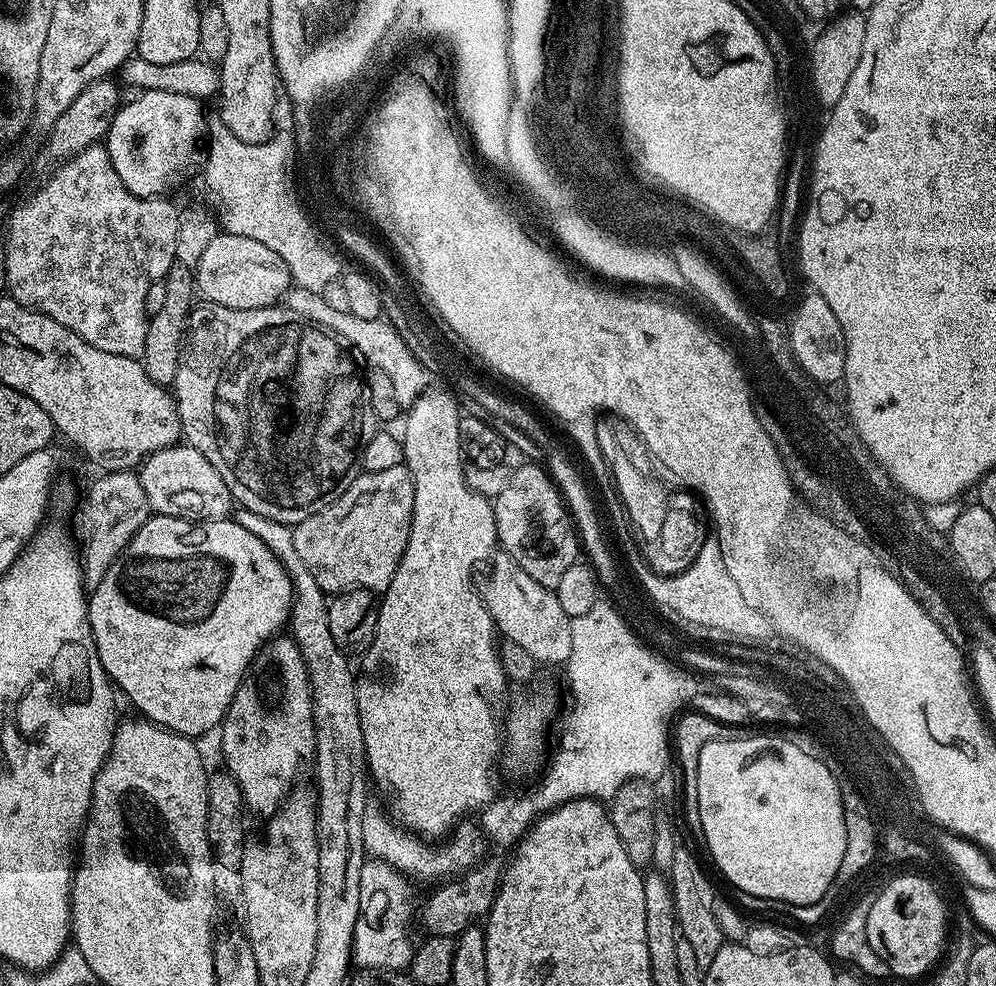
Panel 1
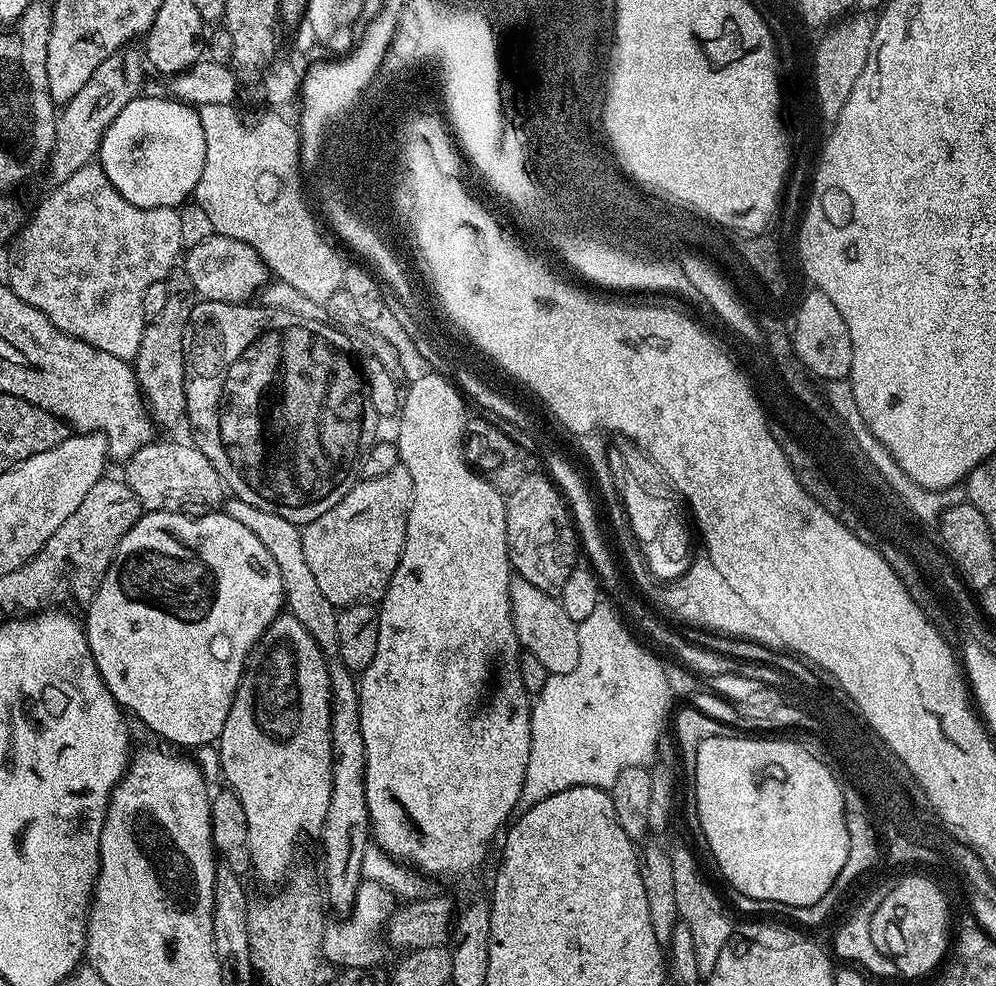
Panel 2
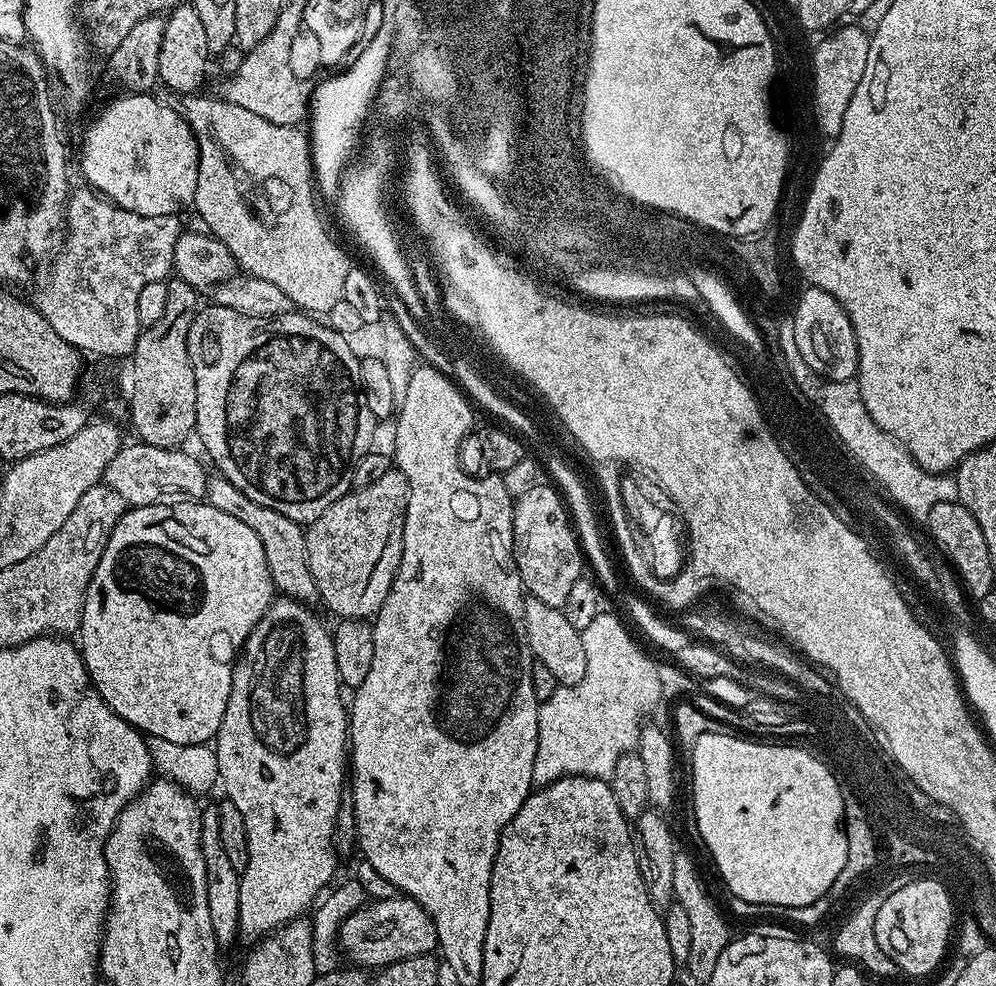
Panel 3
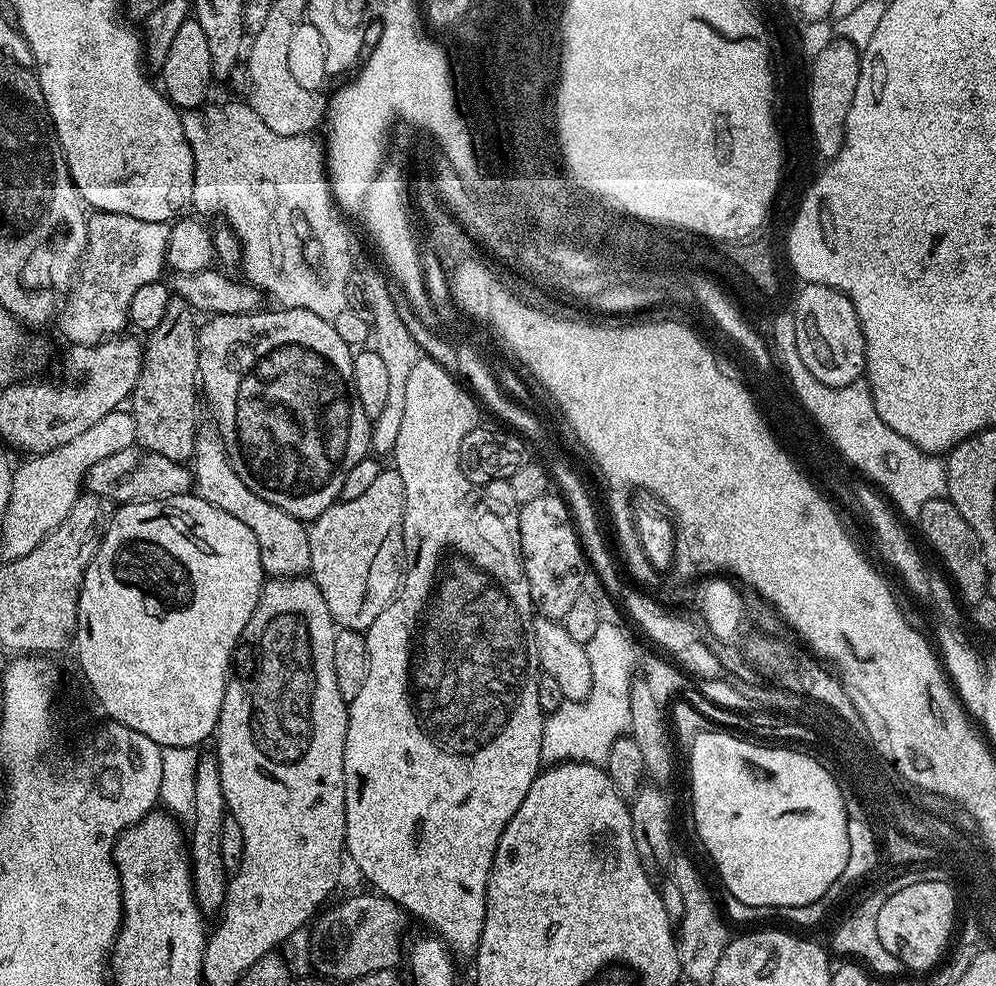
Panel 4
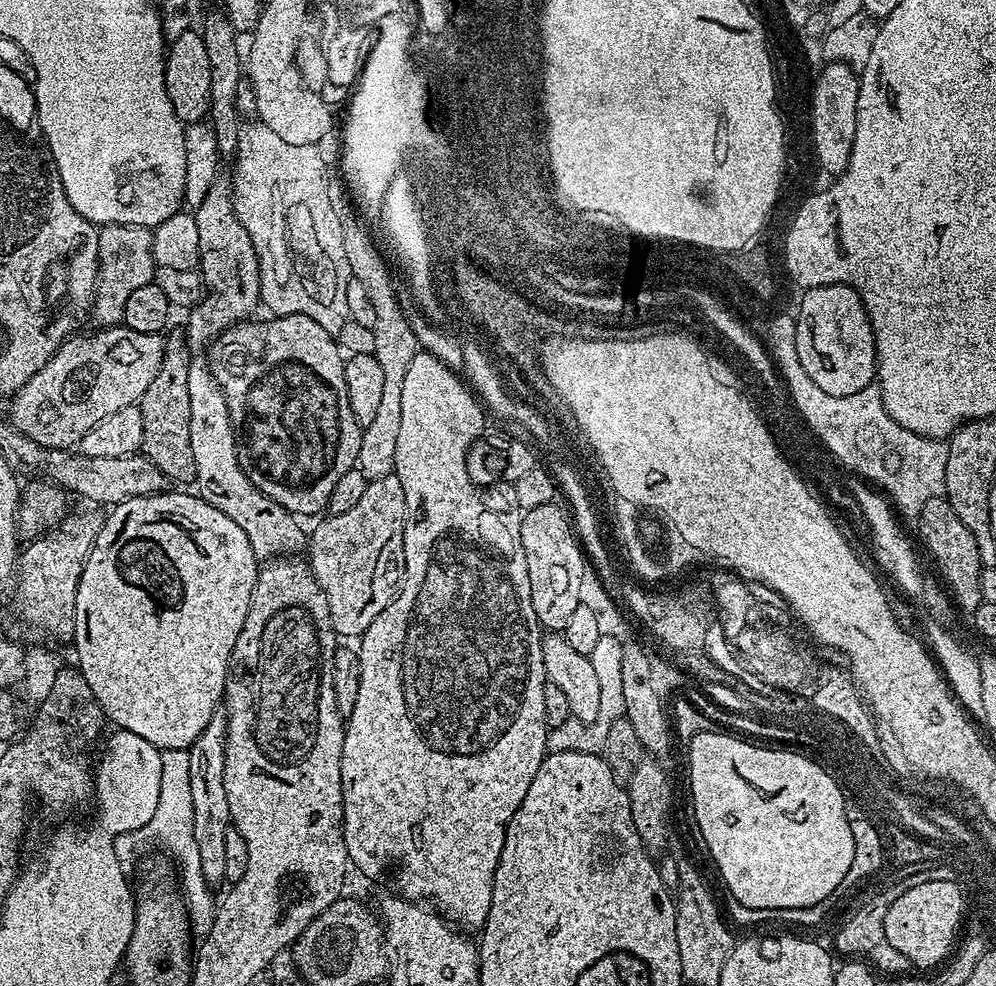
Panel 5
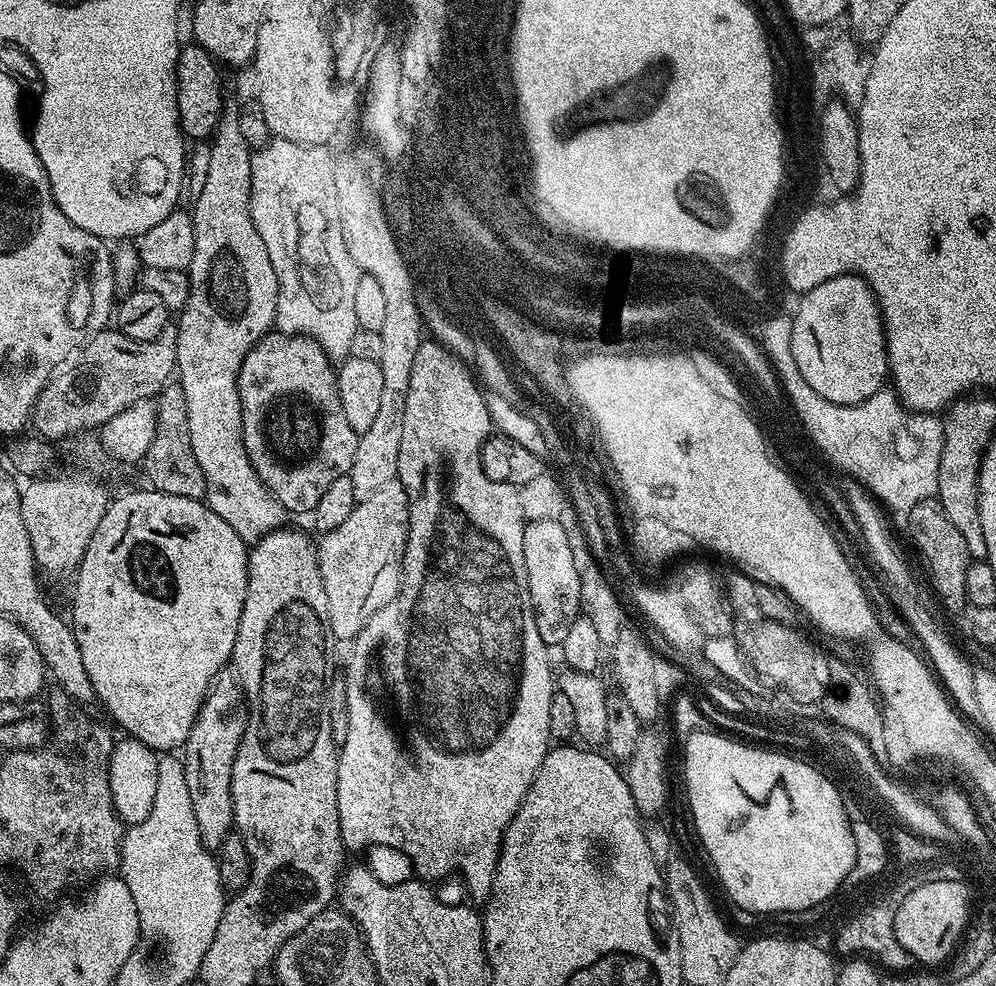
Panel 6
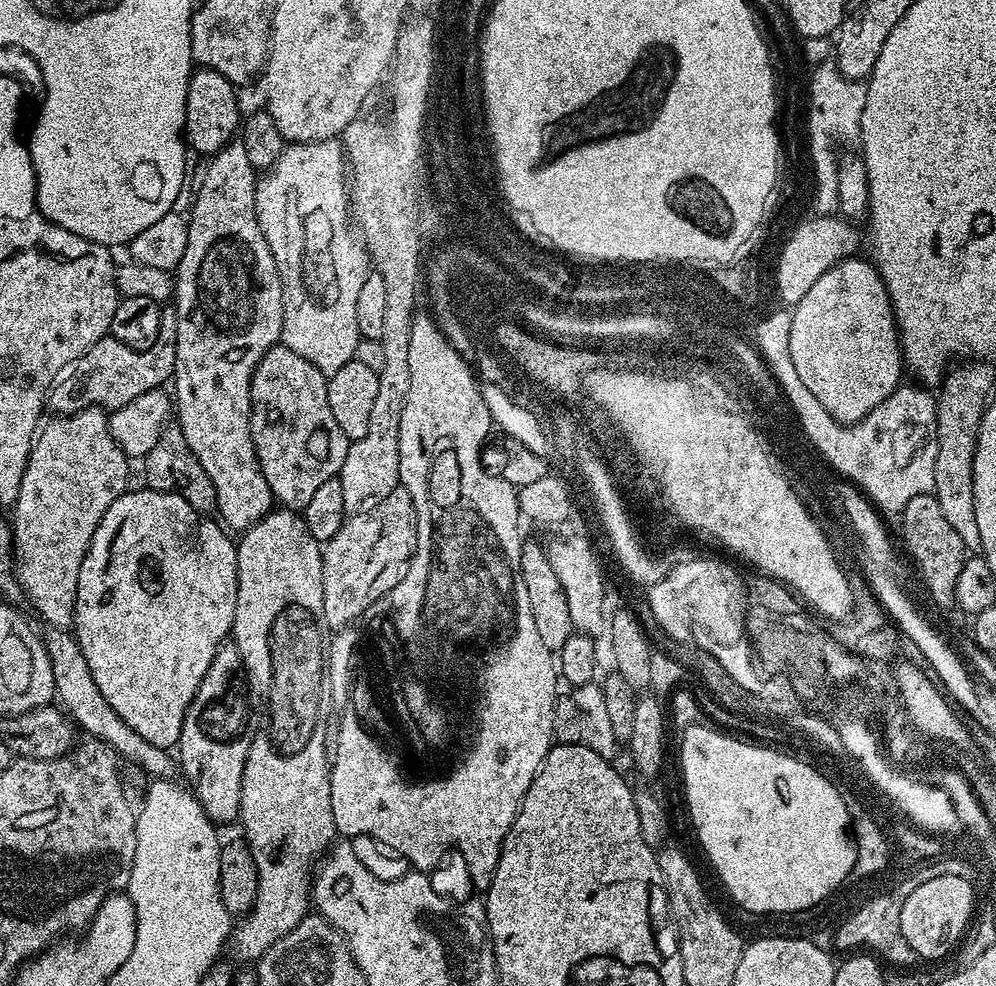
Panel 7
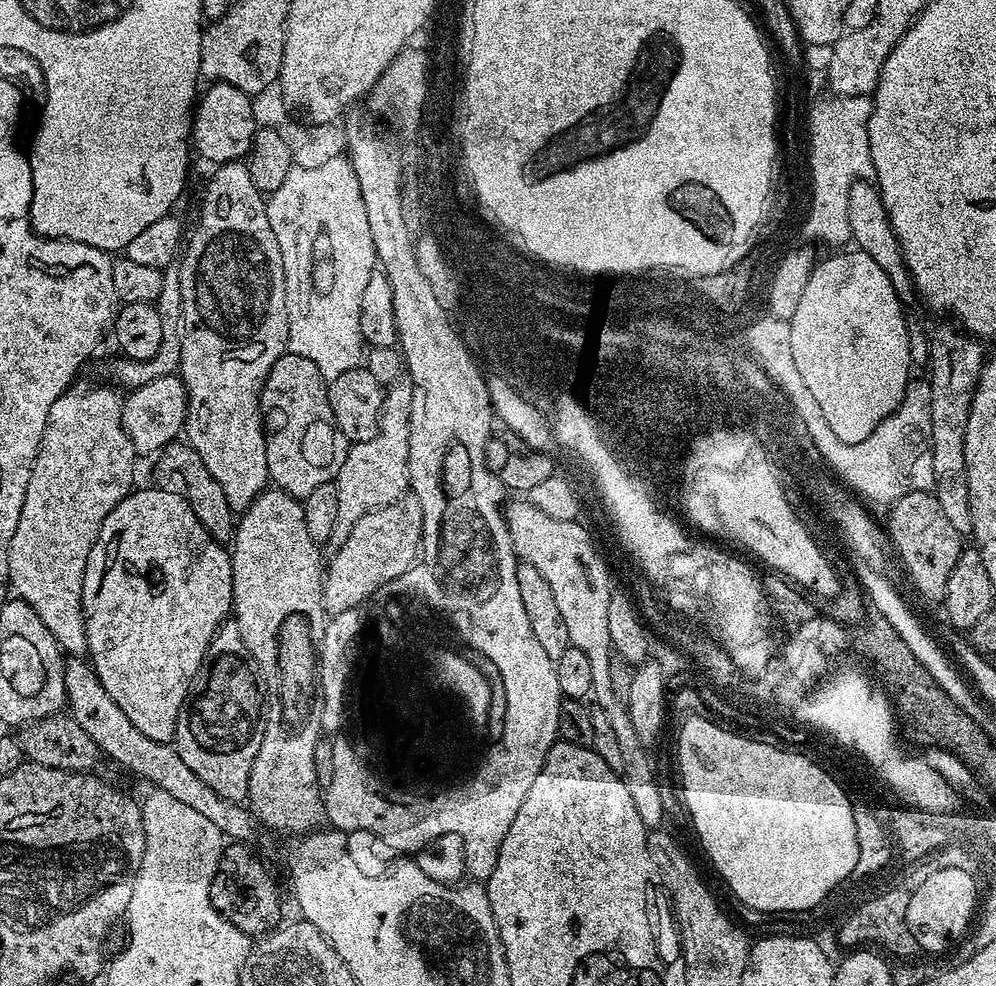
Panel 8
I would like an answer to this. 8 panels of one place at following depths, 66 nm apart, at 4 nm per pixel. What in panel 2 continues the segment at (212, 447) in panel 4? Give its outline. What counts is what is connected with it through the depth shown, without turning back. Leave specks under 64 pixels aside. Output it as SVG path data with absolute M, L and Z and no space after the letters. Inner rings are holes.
M232 498L227 504L228 516L242 522L242 526L246 526L246 530L250 530L250 534L254 534L254 538L258 538L258 542L262 542L266 550L270 550L270 558L274 558L274 563L278 565L278 574L282 574L282 590L287 611L294 618L298 618L298 622L302 622L306 630L310 630L314 642L318 642L325 657L335 657L338 646L338 608L330 602L330 598L326 598L326 594L322 594L322 589L318 587L310 565L306 562L306 553L302 550L301 525L286 522L286 518L270 514L270 510L258 510L258 506L250 506L250 502Z

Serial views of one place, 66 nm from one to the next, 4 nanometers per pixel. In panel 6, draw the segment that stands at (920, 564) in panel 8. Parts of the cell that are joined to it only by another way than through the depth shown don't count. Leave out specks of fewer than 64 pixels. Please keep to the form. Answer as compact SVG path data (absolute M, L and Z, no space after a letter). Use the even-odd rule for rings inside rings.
M924 503L916 508L912 519L906 523L906 528L912 531L910 540L919 541L924 556L928 556L930 564L926 570L931 575L929 585L934 594L936 591L941 606L948 612L960 612L963 608L967 609L969 603L966 598L966 570L972 565L973 558L966 546L966 538L962 538L962 534L958 534L954 522L950 522L950 518L944 517L936 504Z

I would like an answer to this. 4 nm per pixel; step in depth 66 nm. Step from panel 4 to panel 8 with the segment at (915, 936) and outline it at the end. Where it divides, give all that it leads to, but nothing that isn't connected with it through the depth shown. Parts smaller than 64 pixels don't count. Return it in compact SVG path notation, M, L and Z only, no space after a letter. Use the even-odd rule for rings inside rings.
M946 869L930 876L912 900L907 922L910 934L918 938L920 952L944 952L956 939L969 931L968 912L972 912L972 891L978 886L976 878L963 870Z

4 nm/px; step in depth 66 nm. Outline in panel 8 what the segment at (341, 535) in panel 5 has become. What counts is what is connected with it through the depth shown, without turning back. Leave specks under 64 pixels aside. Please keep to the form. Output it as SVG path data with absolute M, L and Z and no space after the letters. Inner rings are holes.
M405 494L400 499L358 518L340 548L335 549L332 561L327 561L324 573L324 611L335 614L358 607L386 582L398 578L420 555L422 530L422 502Z

